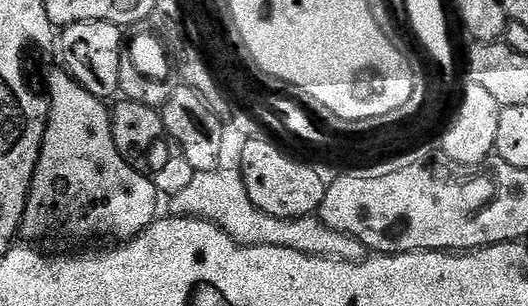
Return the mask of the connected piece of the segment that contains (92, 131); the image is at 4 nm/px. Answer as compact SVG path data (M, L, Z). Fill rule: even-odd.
M70 76L66 79L66 88L62 88L62 96L49 102L50 117L46 119L44 142L30 183L26 213L22 216L21 239L38 242L34 240L94 240L97 236L107 236L110 242L125 242L140 235L159 219L160 193L147 173L132 170L132 166L120 158L120 150L116 150L112 138L111 109L107 101L88 94L88 90Z

